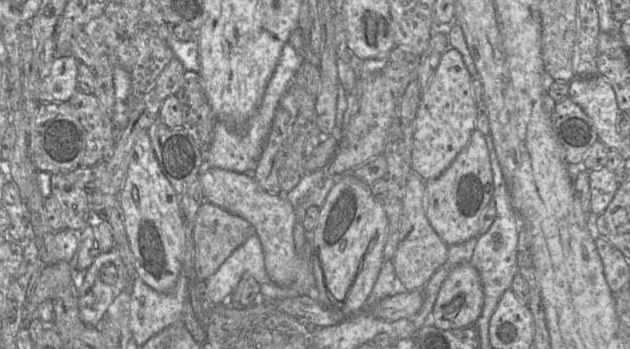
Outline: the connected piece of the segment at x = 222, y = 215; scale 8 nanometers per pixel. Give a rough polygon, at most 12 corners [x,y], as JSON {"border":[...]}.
{"border":[[211,202],[197,212],[194,267],[212,276],[254,232]]}

